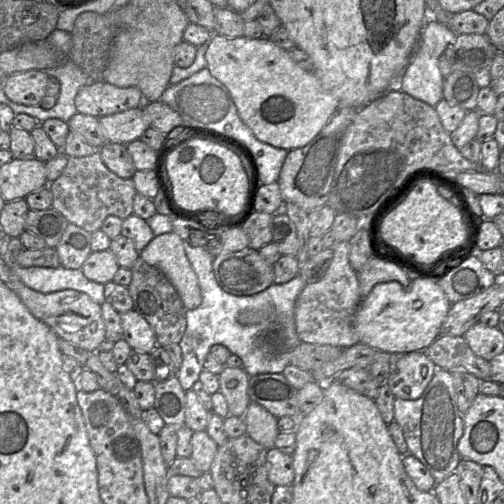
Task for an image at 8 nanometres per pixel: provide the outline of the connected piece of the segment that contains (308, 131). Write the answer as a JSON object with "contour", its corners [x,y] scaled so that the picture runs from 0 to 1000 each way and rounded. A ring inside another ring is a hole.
{"contour":[[[421,65],[407,103],[407,119],[419,149],[454,179],[476,236],[512,278],[548,294],[575,300],[603,292],[633,266],[673,216],[669,192],[639,171],[627,149],[591,131],[571,101],[550,91],[532,73],[456,75]]]}

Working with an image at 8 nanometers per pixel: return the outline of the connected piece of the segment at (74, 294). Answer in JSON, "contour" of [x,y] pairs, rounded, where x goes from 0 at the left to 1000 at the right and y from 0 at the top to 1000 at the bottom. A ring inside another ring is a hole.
{"contour":[[[44,558],[10,562],[75,635],[89,641],[113,667],[177,698],[192,698],[194,687],[210,673],[208,641],[200,605],[173,583],[151,575],[121,575],[79,581],[56,571]]]}

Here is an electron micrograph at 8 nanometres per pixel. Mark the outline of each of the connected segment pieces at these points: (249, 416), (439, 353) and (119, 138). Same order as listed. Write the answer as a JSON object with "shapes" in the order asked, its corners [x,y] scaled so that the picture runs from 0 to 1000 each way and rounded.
{"shapes":[[[[506,798],[494,800],[482,829],[492,865],[530,893],[544,889],[548,867],[556,859],[552,829]]],[[[871,665],[841,698],[865,726],[893,740],[927,738],[954,756],[972,752],[972,718],[946,706],[917,667]]],[[[282,210],[194,232],[212,282],[254,286],[278,276],[298,252],[294,226]]]]}

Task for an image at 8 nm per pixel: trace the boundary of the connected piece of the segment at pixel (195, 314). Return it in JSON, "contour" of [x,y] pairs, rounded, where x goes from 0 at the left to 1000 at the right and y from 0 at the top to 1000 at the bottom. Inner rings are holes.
{"contour":[[[363,478],[363,490],[381,534],[391,546],[401,587],[401,597],[393,611],[369,617],[369,657],[355,679],[361,698],[361,722],[349,736],[349,748],[365,776],[379,774],[385,760],[395,754],[397,740],[405,734],[403,722],[407,710],[417,700],[417,690],[429,683],[446,687],[460,702],[470,704],[480,714],[480,728],[494,746],[512,742],[560,742],[565,728],[575,724],[579,696],[599,681],[587,659],[583,609],[593,583],[609,565],[607,554],[597,546],[587,546],[567,562],[542,562],[532,571],[510,583],[498,587],[466,587],[446,579],[433,565],[421,534],[425,508],[415,496],[399,490],[383,490],[369,478]],[[558,657],[567,659],[569,690],[577,696],[575,702],[565,702],[546,712],[546,716],[540,718],[538,728],[506,728],[506,724],[520,722],[518,714],[532,714],[534,710],[528,712],[528,708],[538,700],[536,696],[516,694],[516,671],[512,671],[512,667],[530,659],[556,661]]]}

